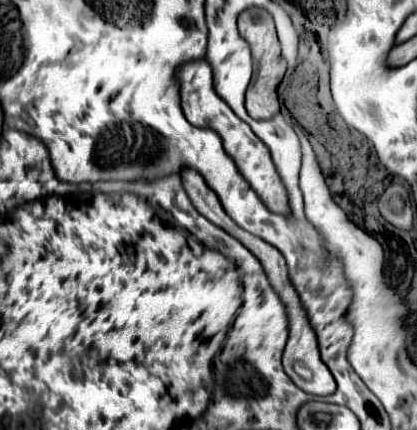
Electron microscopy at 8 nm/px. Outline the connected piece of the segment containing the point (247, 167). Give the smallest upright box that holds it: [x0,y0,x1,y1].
[178,59,290,217]

